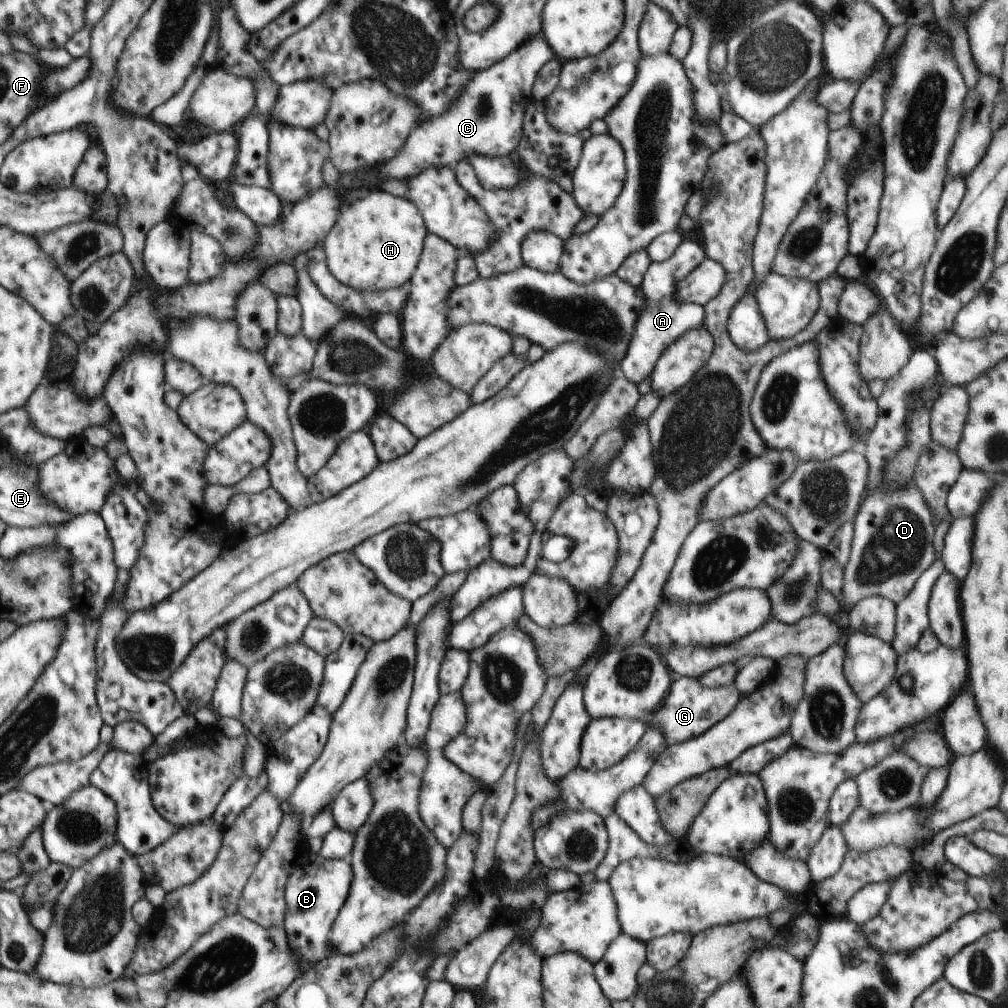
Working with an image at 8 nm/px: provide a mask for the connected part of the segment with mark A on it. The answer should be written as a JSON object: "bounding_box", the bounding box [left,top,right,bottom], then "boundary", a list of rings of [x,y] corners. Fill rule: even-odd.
{"bounding_box":[618,240,706,385],"boundary":[[[684,240],[670,258],[663,262],[651,262],[651,266],[646,270],[643,282],[638,286],[643,295],[643,308],[637,315],[626,355],[618,364],[619,374],[634,385],[651,376],[660,356],[672,342],[681,338],[688,330],[703,326],[704,308],[701,305],[678,301],[675,295],[678,284],[684,281],[690,272],[699,268],[706,258],[703,247],[696,241]]]}

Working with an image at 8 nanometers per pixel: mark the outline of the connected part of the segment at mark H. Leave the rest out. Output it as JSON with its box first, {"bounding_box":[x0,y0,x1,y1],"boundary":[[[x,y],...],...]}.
{"bounding_box":[322,188,428,291],"boundary":[[[374,188],[355,204],[341,208],[322,248],[329,272],[340,283],[359,291],[396,289],[407,286],[414,275],[428,234],[411,201]]]}

